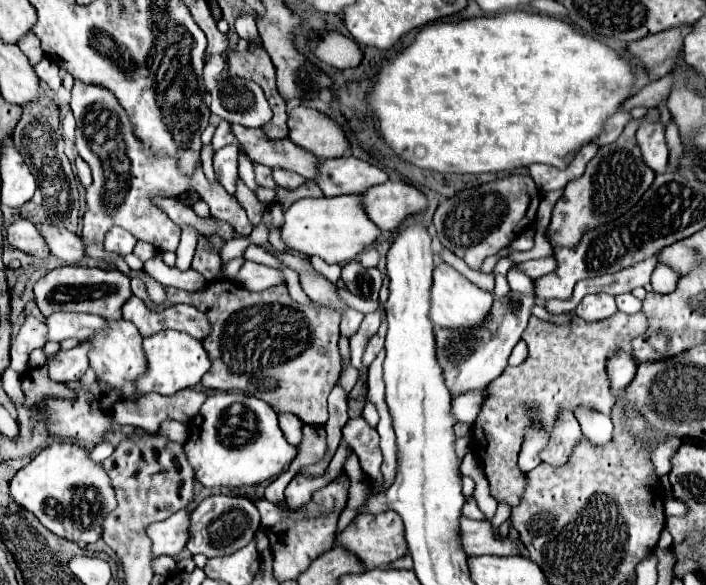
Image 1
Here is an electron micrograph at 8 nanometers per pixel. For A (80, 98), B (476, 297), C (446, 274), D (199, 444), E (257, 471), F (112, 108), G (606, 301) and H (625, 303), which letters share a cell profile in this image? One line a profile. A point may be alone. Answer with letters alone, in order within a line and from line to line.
A F
B C
D E
G
H

